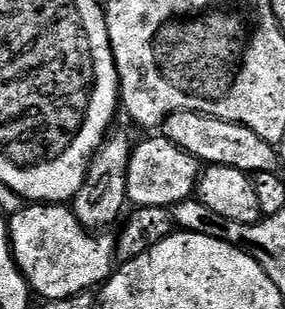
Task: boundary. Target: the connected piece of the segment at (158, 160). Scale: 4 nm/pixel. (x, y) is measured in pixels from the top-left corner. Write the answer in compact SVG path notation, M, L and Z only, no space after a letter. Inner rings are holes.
M163 136L148 138L141 146L137 145L130 156L128 175L126 176L126 188L128 189L128 201L133 207L137 206L162 206L171 208L179 202L189 201L195 195L196 181L200 178L202 163L194 156L190 156L185 150L179 150L173 142Z

